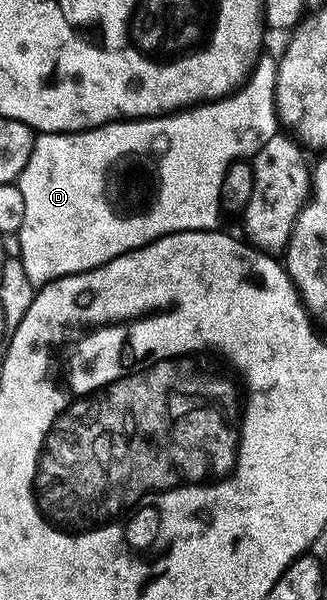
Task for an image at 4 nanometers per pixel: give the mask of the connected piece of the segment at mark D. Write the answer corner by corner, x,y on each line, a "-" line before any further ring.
261,55
252,69
247,80
235,92
220,97
219,100
201,102
195,106
189,106
179,112
169,112
167,116
150,116
138,120
117,120
114,124
103,124
97,128
91,128
85,132
45,132
37,135
34,142
34,150
30,154
30,162
26,162
26,170
22,170
18,181
20,188
20,200
24,203
24,221
20,224
20,251
19,260
25,267
26,275
35,286
49,284
51,280
57,280
60,276
73,276
79,272
89,272
91,268
97,268
103,264
109,264
114,258
118,258
127,252
133,252
135,248
146,246
166,234
175,232
206,232
221,227
220,191
224,181
224,173
238,159
252,158
256,152
262,150
266,144
278,132
278,117
276,115
276,66
278,60
274,55

